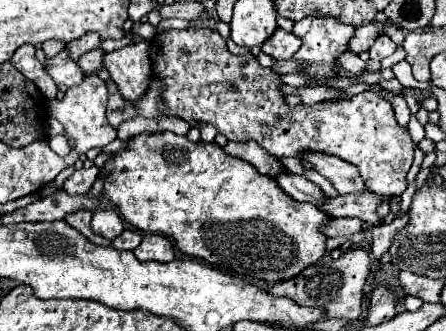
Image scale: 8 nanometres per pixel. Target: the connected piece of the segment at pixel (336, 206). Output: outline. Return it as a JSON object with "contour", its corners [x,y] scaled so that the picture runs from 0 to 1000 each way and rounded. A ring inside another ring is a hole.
{"contour":[[[809,577],[733,601],[720,631],[747,656],[805,656],[823,680],[854,680],[859,662],[845,650],[845,625],[859,601],[863,595],[841,589],[832,577]]]}

